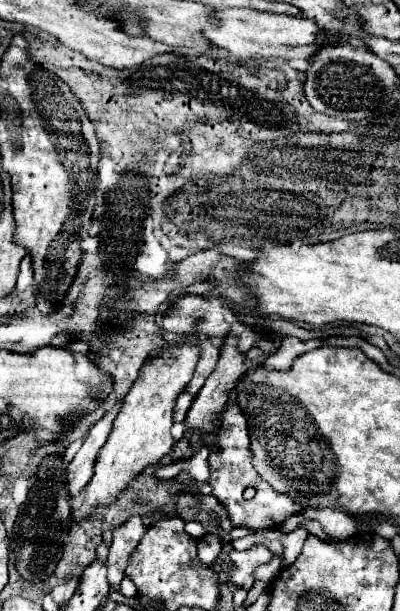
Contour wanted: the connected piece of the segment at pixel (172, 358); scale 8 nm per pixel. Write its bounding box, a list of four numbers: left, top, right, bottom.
[72,345,200,523]

